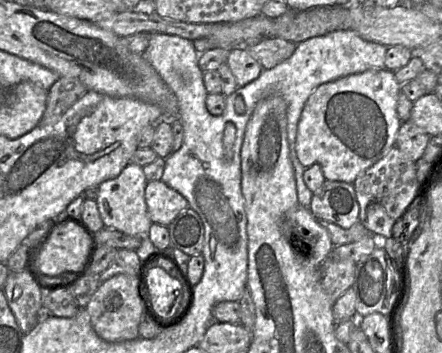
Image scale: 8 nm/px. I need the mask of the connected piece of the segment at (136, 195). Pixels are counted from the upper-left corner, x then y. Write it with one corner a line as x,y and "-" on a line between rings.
129,163
116,178
106,180
98,186
96,202
105,228
118,230
130,236
147,237
153,223
145,201
146,184
143,167

